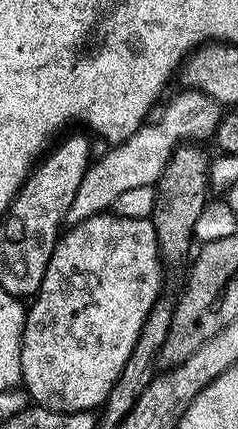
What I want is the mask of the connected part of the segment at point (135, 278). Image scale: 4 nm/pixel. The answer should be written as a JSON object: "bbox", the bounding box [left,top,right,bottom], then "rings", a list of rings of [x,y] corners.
{"bbox":[20,213,163,411],"rings":[[[101,213],[88,217],[69,229],[61,232],[60,238],[54,244],[54,252],[44,273],[44,281],[40,285],[37,295],[33,296],[32,305],[29,304],[25,312],[25,323],[22,331],[22,348],[20,349],[20,365],[22,366],[21,386],[27,396],[37,406],[47,407],[53,411],[94,411],[101,408],[106,402],[112,385],[120,377],[128,357],[132,357],[132,345],[136,345],[136,337],[140,337],[140,329],[148,317],[148,313],[154,307],[154,302],[160,297],[158,291],[162,287],[163,260],[158,254],[158,238],[153,223],[147,219],[133,219],[132,217],[120,216],[115,213]]]}

